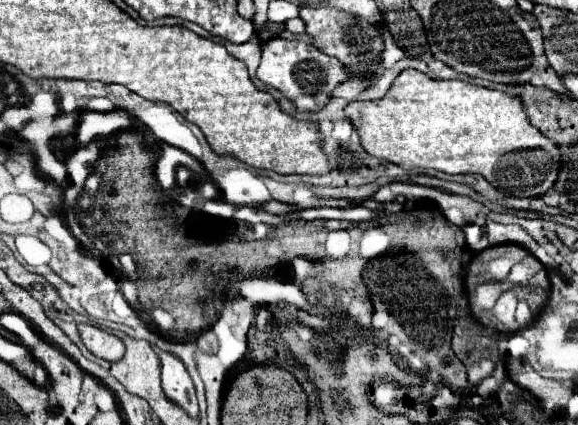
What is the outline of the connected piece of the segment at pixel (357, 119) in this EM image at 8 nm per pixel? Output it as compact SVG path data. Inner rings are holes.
M405 69L383 99L355 101L345 107L345 115L359 133L361 145L369 155L403 169L423 167L449 175L477 173L511 197L541 197L549 187L553 187L561 171L561 151L557 143L541 135L541 131L529 123L519 97L465 81L437 81L417 69Z

